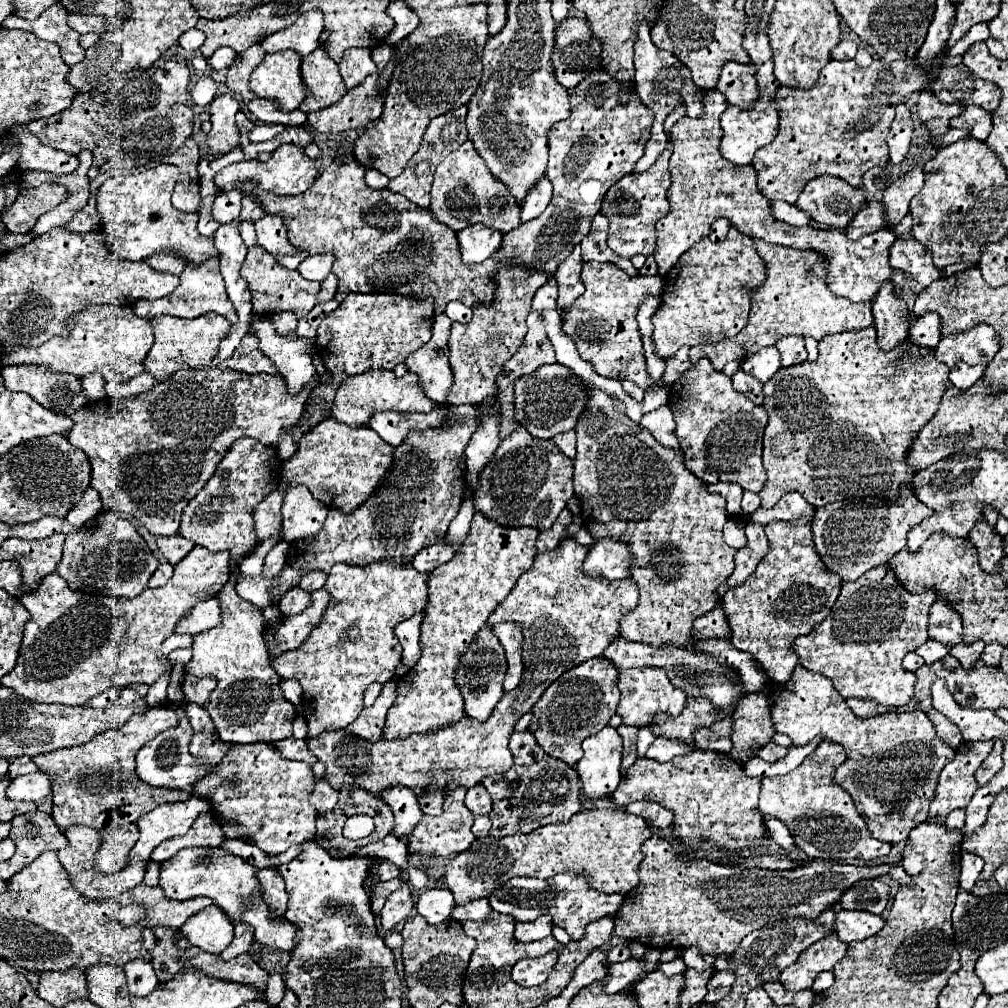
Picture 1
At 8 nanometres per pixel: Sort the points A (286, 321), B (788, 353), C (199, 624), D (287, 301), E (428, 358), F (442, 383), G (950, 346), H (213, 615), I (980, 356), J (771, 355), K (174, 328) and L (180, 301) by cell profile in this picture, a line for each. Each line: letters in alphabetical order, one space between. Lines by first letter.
A
B
C H
D
E F
G I
J
K
L

